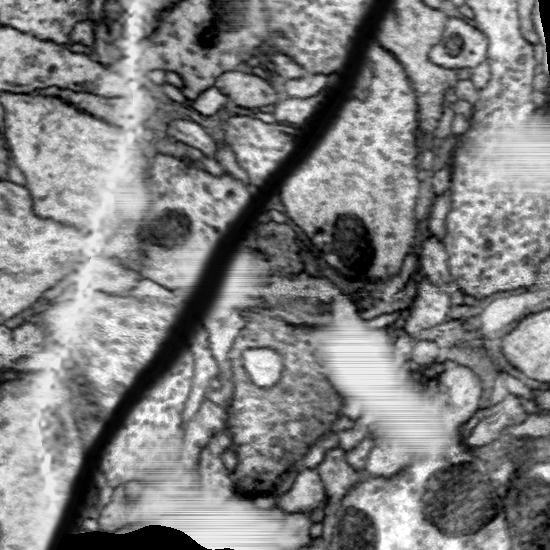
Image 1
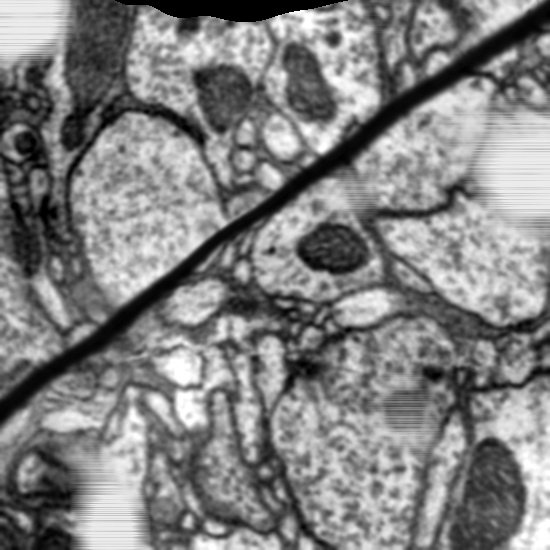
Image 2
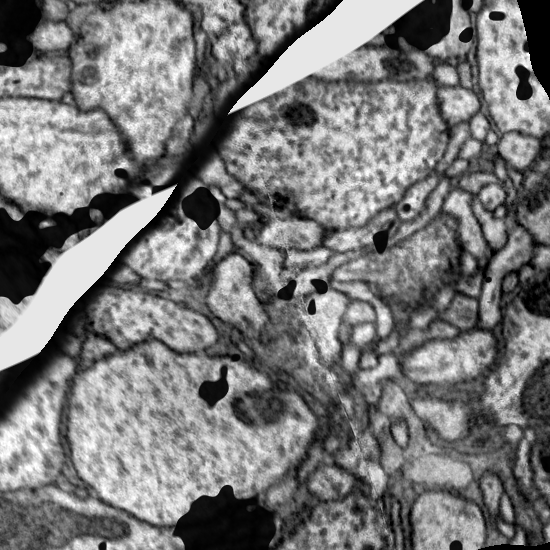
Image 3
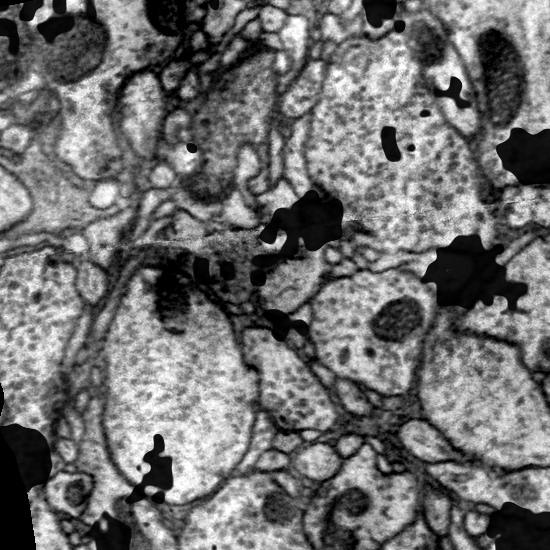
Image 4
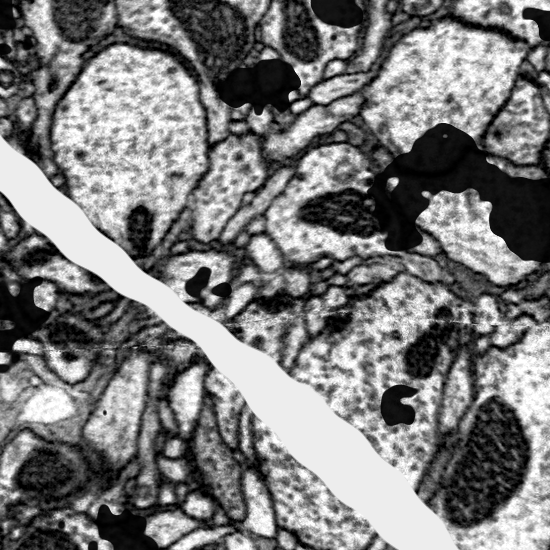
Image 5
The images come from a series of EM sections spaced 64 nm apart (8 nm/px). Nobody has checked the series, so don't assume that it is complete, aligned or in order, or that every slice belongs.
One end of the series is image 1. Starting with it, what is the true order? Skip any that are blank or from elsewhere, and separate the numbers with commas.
1, 4, 3, 2, 5

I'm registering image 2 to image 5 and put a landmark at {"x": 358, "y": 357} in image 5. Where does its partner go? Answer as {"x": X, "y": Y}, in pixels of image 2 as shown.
{"x": 337, "y": 405}

